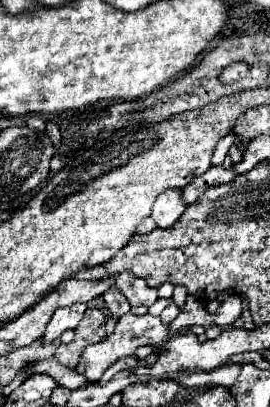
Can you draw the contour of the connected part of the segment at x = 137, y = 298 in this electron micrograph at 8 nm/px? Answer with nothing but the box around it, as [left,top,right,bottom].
[116,274,158,306]

